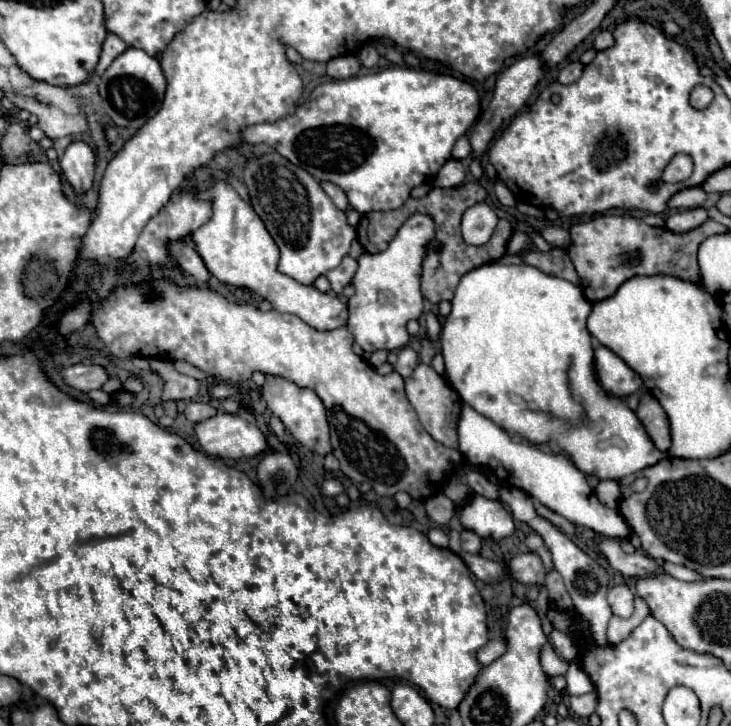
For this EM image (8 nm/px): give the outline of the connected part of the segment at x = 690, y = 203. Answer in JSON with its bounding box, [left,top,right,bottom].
[668,186,706,210]

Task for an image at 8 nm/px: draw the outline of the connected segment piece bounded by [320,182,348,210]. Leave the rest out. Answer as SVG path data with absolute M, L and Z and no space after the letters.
M320 182L320 186L322 186L322 190L330 196L330 200L340 208L340 210L346 210L346 206L348 206L348 200L346 200L346 196L344 196L344 192L336 186L336 184L332 184L332 182Z

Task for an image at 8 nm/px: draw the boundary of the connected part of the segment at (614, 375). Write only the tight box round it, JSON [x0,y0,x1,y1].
[594,346,642,398]

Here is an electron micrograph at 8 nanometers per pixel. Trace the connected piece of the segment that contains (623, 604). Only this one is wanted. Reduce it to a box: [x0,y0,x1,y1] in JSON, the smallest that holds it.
[608,586,634,618]

